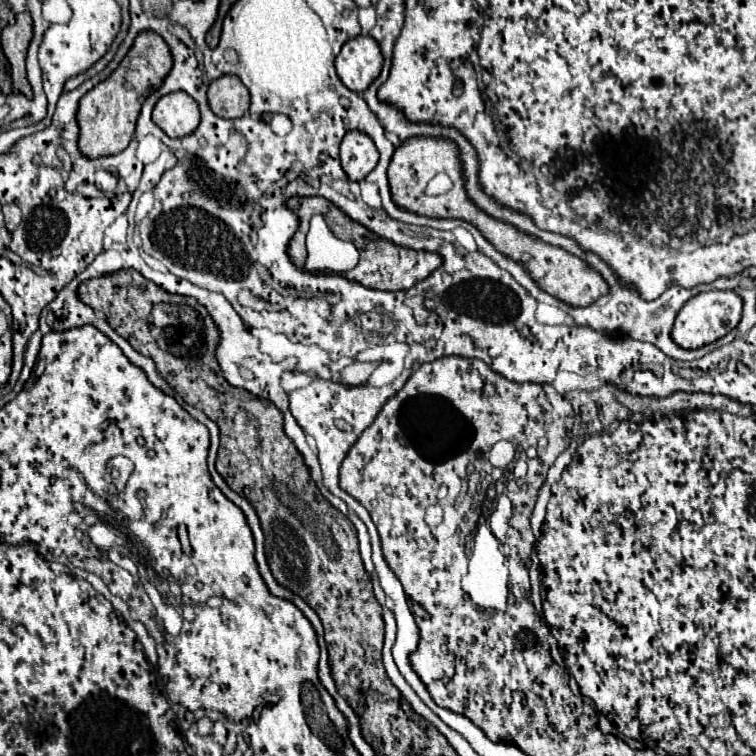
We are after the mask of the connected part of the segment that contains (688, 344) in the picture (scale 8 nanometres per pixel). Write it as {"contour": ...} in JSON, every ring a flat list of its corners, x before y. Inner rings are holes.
{"contour":[[733,290,699,292,677,314,671,336,681,348,701,348,705,344,711,344,711,342,723,338,727,332,735,330,741,320,741,310,743,310,743,300]]}

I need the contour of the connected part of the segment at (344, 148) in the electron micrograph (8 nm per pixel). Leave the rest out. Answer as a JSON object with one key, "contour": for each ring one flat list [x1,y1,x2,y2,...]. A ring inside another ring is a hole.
{"contour":[[351,130,345,134,340,144,339,156,349,180,355,182,363,180,377,166,379,160,379,152,373,140,361,130]]}

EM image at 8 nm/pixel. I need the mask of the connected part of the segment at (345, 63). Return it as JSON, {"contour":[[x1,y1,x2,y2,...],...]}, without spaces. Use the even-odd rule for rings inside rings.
{"contour":[[369,34,347,40,335,60,335,68,349,90,365,92,383,68,383,54,377,40]]}

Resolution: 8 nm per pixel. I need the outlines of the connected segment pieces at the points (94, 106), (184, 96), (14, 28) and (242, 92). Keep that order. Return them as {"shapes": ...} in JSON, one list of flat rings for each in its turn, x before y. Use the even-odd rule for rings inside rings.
{"shapes":[[[141,32,135,38,127,56,117,66,117,70,79,100,79,152,87,158,113,156,117,152,123,152,133,138,135,122,145,96,149,96,151,90,161,86,161,80,165,78,165,72,169,72,171,66,173,56,169,56,169,46,165,44,165,40,157,32]],[[171,92,157,100,153,122,171,138,191,134,199,124,197,102,187,92]],[[27,10,15,16,15,24,7,24,1,30,1,48,11,64,13,86,15,90,23,92,27,98,33,96,27,80,27,72,25,72,25,54,27,54,31,36,33,36,33,20]],[[233,74,213,80,207,88,207,98,211,110,221,118,241,118,249,110,249,90]]]}

